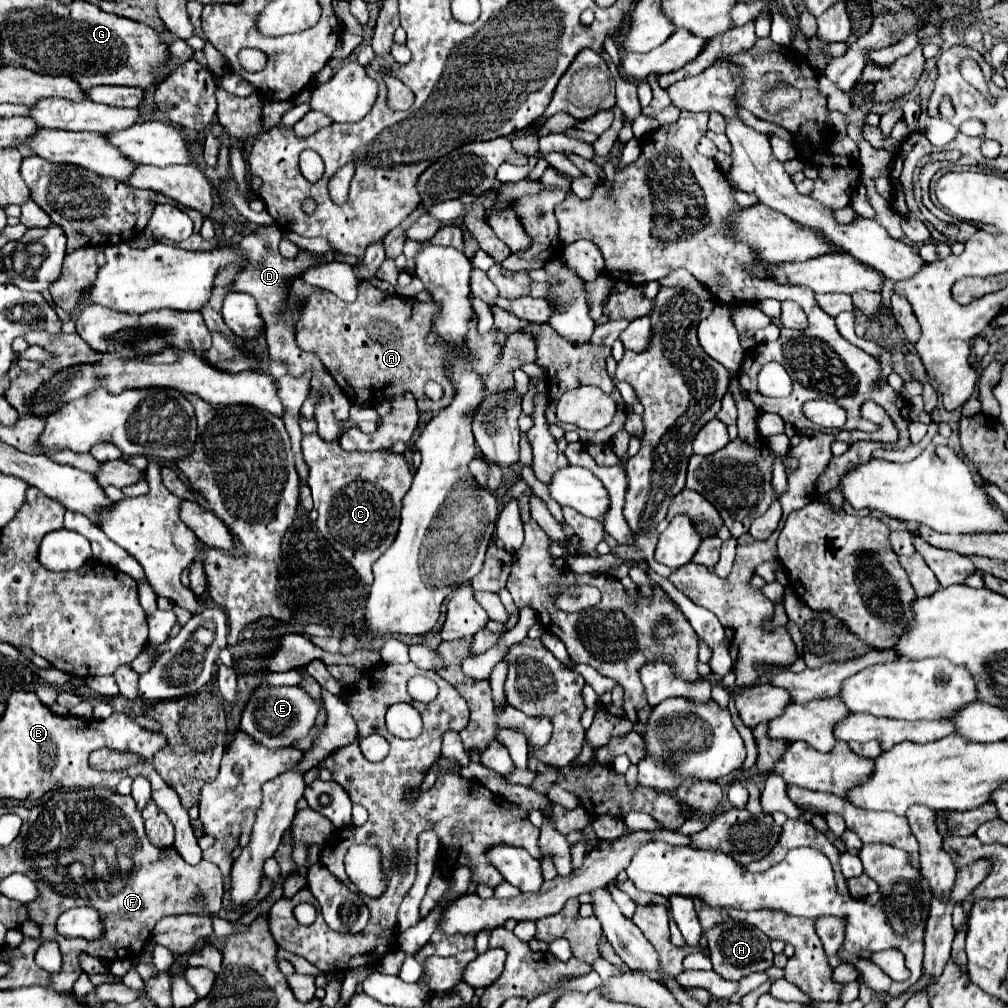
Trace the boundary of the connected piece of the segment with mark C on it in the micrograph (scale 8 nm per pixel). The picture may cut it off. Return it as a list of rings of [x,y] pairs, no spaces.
[[[319,434],[303,436],[301,452],[309,466],[305,484],[311,488],[315,510],[319,512],[319,532],[359,572],[361,580],[371,584],[371,566],[393,544],[399,530],[401,500],[413,482],[407,460],[385,450],[347,452],[341,450],[339,442],[325,442]]]

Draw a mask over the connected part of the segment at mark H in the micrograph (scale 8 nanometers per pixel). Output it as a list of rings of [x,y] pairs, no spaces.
[[[725,922],[713,930],[707,930],[705,938],[709,940],[707,946],[711,950],[713,970],[725,980],[741,980],[743,976],[749,976],[753,972],[765,972],[773,966],[771,940],[757,928],[751,928],[747,924],[745,928],[733,928],[731,922]]]

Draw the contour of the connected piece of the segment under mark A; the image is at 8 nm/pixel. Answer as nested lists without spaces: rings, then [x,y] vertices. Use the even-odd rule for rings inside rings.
[[[295,280],[293,286],[293,296],[301,298],[301,314],[295,324],[299,348],[319,356],[353,404],[377,406],[405,392],[415,396],[419,410],[439,412],[451,404],[455,394],[451,382],[445,380],[447,348],[443,342],[425,344],[425,336],[431,332],[429,324],[437,312],[435,302],[419,302],[415,298],[383,292],[367,280],[359,284],[359,296],[351,304],[303,280]],[[429,380],[435,380],[443,388],[443,398],[437,402],[429,402],[423,394]]]

